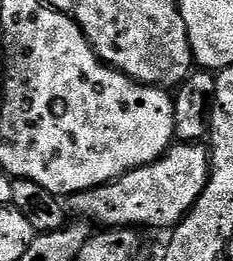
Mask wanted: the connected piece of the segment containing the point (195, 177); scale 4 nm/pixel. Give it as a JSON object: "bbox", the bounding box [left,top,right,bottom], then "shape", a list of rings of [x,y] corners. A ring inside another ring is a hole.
{"bbox":[68,142,210,230],"shape":[[[176,142],[153,163],[135,168],[109,184],[73,193],[68,208],[75,217],[103,229],[144,226],[171,230],[181,224],[194,202],[198,202],[210,173],[210,152],[203,143]]]}

